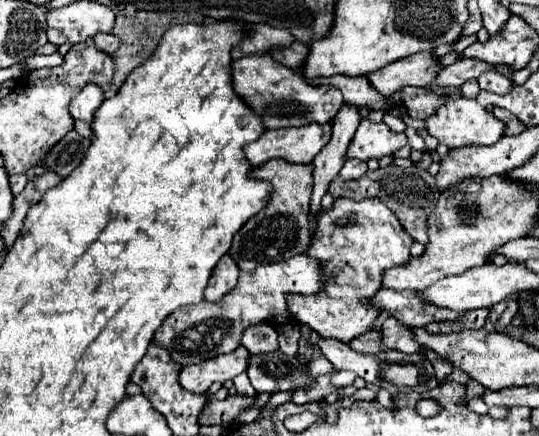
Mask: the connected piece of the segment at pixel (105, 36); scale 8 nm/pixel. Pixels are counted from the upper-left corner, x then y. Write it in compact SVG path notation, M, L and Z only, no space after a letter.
M97 33L95 35L95 47L99 47L105 53L115 53L119 49L119 39L113 33Z

